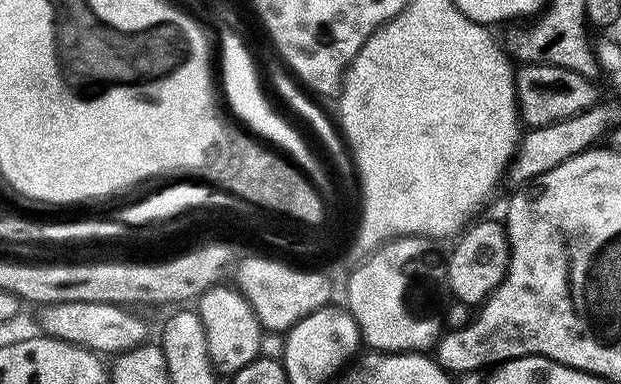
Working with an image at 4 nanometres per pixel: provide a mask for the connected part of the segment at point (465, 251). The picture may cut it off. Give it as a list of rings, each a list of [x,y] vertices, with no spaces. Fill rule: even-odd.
[[[482,220],[471,223],[457,237],[454,249],[450,252],[450,257],[444,260],[444,284],[450,292],[458,300],[463,300],[466,304],[481,305],[482,301],[494,291],[494,287],[501,282],[506,276],[506,267],[508,266],[508,258],[510,257],[510,244],[506,241],[506,229],[501,223],[498,224],[494,220]]]

